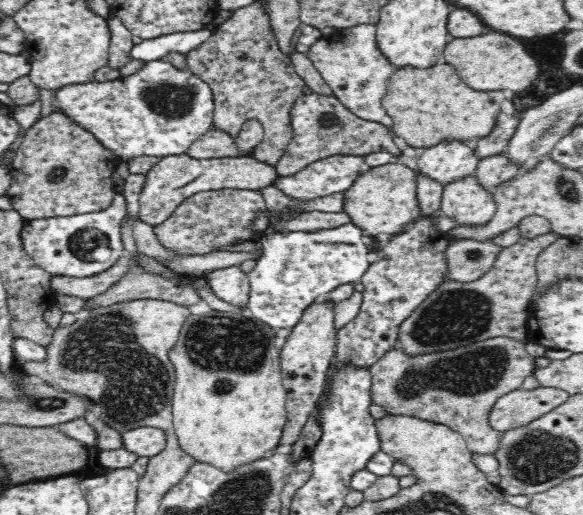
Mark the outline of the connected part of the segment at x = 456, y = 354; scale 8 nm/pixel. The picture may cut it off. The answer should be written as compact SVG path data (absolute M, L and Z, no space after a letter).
M509 337L485 339L442 353L415 356L395 347L369 367L372 380L371 400L383 407L388 414L417 417L450 427L464 438L472 454L494 455L500 447L501 433L489 424L489 411L499 397L521 388L524 380L528 375L532 375L536 368L534 359L535 357L526 352L525 343Z

